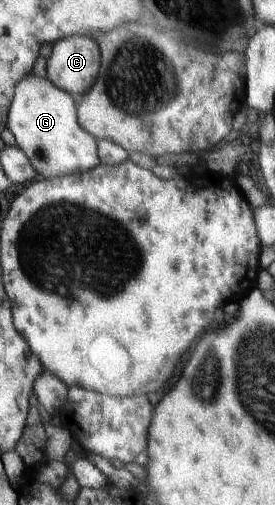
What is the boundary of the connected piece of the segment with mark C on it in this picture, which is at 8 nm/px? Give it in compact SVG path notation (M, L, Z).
M71 36L54 45L48 78L78 100L97 84L102 73L102 47L93 37Z

